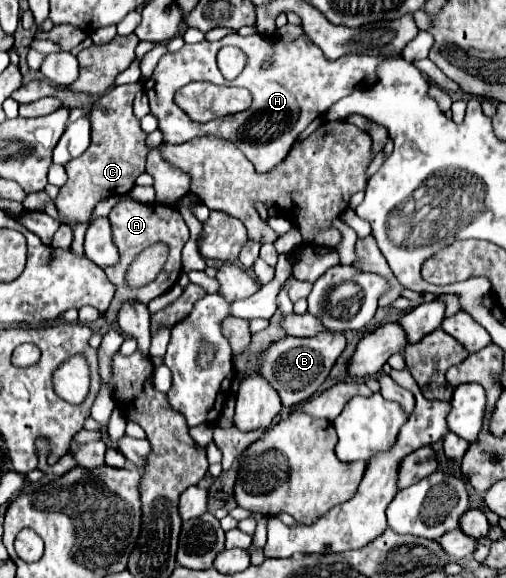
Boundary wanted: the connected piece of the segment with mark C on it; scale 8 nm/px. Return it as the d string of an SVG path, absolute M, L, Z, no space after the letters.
M141 83L119 85L117 89L107 91L103 99L97 99L93 103L91 145L81 157L65 165L69 181L61 187L55 199L55 207L69 221L87 221L93 207L101 199L129 193L135 179L145 171L147 153L151 151L151 147L145 143L147 133L141 129L141 121L133 115L131 109L131 101L135 99L135 93L139 89Z

